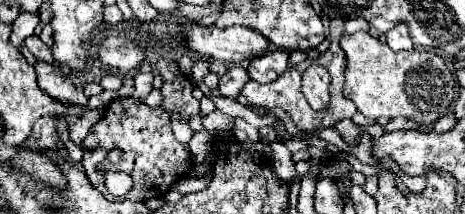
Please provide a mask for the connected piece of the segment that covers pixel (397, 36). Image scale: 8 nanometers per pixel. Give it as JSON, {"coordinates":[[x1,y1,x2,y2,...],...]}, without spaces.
{"coordinates":[[401,23,397,27,393,27,391,31,385,33,385,41,387,45,393,49,393,51,401,51,401,49,413,49,413,43,411,43,411,37,409,37,409,31,407,27]]}

